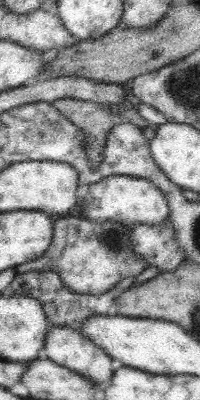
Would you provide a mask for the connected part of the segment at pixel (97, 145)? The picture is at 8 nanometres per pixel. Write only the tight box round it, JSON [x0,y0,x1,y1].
[52,99,150,169]

